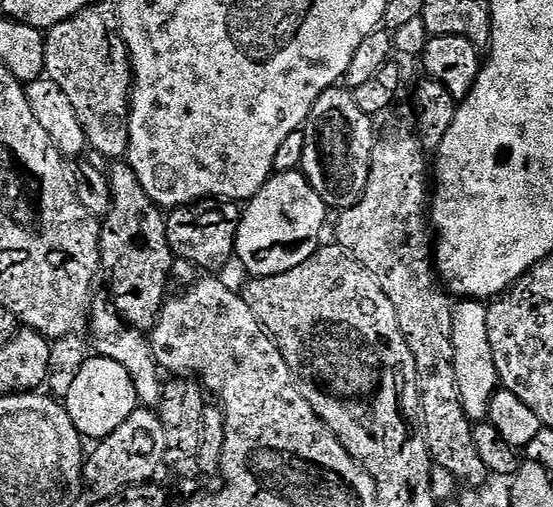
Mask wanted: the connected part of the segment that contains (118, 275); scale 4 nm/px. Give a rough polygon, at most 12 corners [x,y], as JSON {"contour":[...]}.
{"contour":[[128,163],[108,169],[100,265],[128,325],[154,328],[176,254]]}

